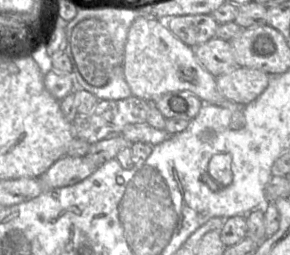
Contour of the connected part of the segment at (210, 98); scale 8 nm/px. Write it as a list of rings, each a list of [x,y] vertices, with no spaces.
[[[139,16],[129,28],[124,47],[124,74],[133,96],[148,102],[155,102],[160,96],[168,92],[190,91],[204,103],[217,105],[231,111],[231,128],[241,129],[246,120],[243,113],[244,105],[225,98],[219,91],[216,78],[209,73],[197,60],[194,49],[178,39],[166,26],[164,20],[153,16]]]

